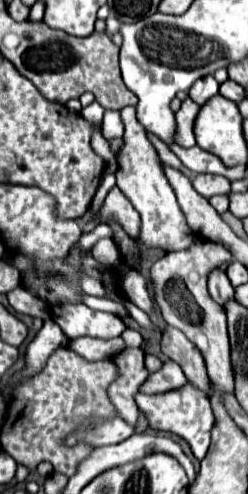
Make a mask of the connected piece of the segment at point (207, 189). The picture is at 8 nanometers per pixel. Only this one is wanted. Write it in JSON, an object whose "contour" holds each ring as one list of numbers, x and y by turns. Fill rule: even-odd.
{"contour":[[196,175,192,179,192,185,206,199,230,191,230,181,226,177,220,177,220,175]]}

